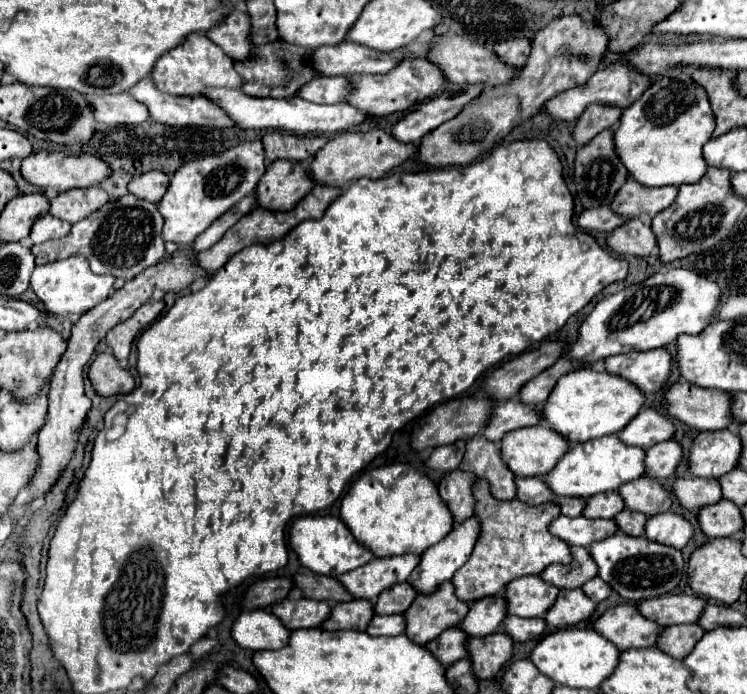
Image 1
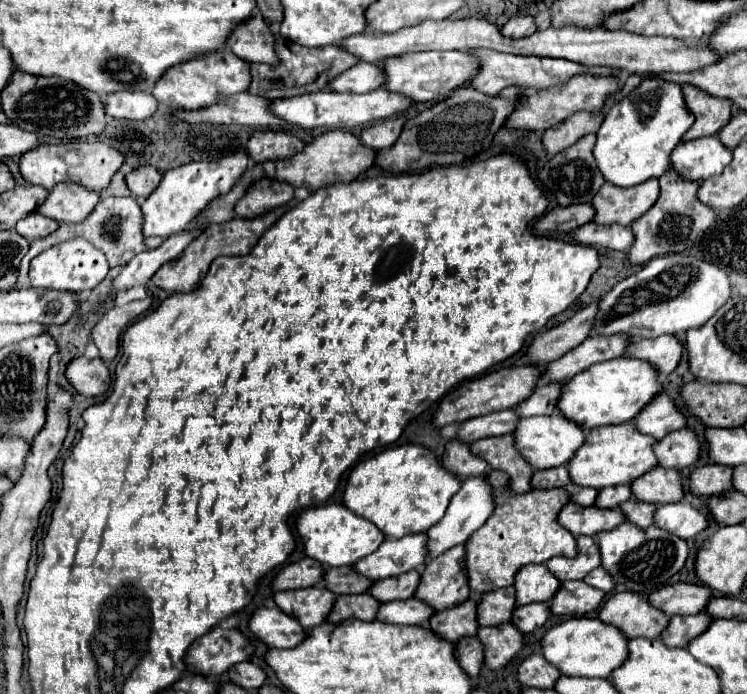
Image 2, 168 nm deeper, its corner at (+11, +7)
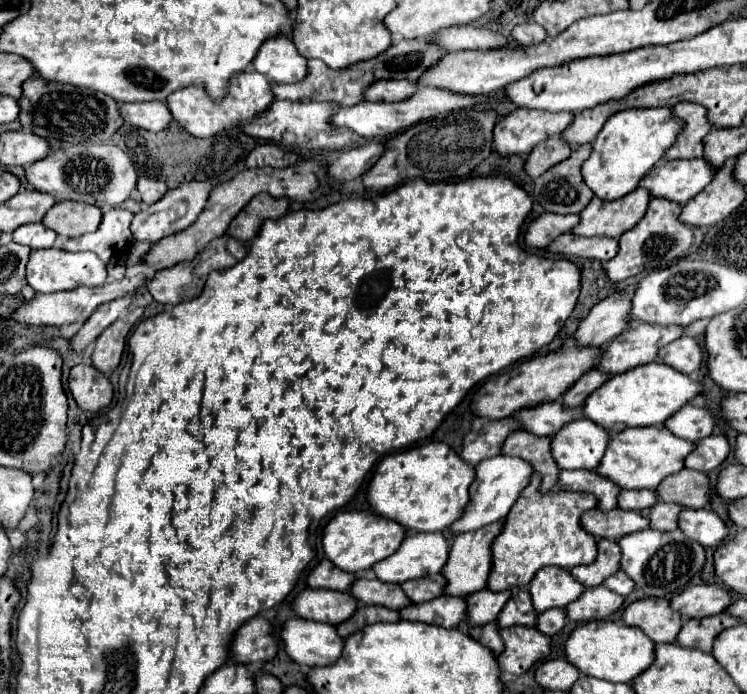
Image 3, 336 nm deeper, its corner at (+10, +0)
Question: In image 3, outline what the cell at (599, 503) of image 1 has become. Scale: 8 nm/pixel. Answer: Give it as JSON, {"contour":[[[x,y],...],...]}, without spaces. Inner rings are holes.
{"contour":[[[624,490],[622,496],[618,498],[618,508],[622,510],[644,510],[650,508],[658,502],[656,490],[642,490],[642,492],[630,492]]]}

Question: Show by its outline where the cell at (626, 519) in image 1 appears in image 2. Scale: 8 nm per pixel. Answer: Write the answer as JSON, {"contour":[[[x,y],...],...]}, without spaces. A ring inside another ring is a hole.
{"contour":[[[629,499],[629,501],[625,501],[619,509],[621,509],[623,515],[627,517],[627,521],[631,521],[633,525],[637,525],[637,527],[641,527],[641,529],[647,529],[649,525],[653,525],[655,505]]]}

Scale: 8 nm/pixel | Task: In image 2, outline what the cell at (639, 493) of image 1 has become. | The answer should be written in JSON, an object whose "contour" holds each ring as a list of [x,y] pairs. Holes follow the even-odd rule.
{"contour":[[[659,465],[653,467],[649,473],[637,477],[637,481],[633,481],[629,487],[637,501],[647,501],[653,505],[677,503],[683,497],[683,487],[677,469],[665,469]]]}

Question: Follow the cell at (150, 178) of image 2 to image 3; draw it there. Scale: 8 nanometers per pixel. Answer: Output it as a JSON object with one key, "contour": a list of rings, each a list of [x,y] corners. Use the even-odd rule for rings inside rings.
{"contour":[[[140,178],[138,180],[138,192],[140,192],[144,204],[154,204],[168,192],[168,186],[164,182],[160,182],[160,180]]]}

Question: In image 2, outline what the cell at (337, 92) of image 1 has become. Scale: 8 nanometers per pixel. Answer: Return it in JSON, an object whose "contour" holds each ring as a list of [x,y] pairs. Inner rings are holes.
{"contour":[[[357,63],[333,77],[327,87],[339,93],[369,93],[381,87],[381,69],[377,69],[377,65]]]}

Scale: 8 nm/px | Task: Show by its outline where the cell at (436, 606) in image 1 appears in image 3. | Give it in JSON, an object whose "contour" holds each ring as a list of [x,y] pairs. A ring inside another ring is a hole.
{"contour":[[[506,518],[492,522],[488,526],[482,526],[478,530],[472,530],[472,532],[462,532],[460,536],[454,538],[454,544],[452,544],[452,550],[450,550],[450,560],[448,560],[446,568],[442,570],[446,580],[450,580],[450,588],[446,588],[448,596],[468,596],[468,594],[478,592],[480,588],[486,586],[488,574],[490,574],[490,568],[492,568],[490,546],[492,546],[494,538],[502,532],[504,522],[506,522]]]}

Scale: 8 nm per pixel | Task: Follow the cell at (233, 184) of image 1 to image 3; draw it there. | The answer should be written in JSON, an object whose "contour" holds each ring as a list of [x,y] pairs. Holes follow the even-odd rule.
{"contour":[[[186,182],[186,184],[180,184],[176,190],[168,190],[162,200],[154,202],[152,206],[144,208],[142,212],[138,212],[134,216],[132,226],[130,226],[134,238],[146,238],[144,242],[154,244],[154,242],[158,242],[164,236],[170,236],[170,234],[186,230],[190,224],[194,224],[194,220],[198,218],[198,214],[206,206],[210,190],[212,190],[210,182]]]}

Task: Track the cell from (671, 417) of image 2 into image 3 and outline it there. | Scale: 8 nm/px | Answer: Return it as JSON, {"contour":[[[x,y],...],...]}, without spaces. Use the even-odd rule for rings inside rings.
{"contour":[[[688,404],[682,408],[682,412],[674,414],[672,420],[666,422],[666,426],[684,440],[698,442],[702,438],[708,438],[716,428],[716,416],[708,408],[698,408]]]}

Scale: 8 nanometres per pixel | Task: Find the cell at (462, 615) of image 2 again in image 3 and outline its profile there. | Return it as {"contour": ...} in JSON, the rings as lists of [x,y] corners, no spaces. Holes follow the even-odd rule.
{"contour":[[[482,588],[474,594],[468,596],[470,600],[470,616],[468,616],[468,626],[482,626],[488,624],[490,620],[494,620],[500,610],[504,608],[504,604],[510,598],[510,590],[504,592],[492,592],[488,588]]]}

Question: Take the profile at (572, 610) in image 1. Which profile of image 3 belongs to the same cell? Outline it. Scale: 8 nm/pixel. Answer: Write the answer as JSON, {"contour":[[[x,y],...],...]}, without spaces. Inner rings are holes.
{"contour":[[[594,586],[586,588],[578,600],[566,606],[568,618],[576,622],[590,622],[590,620],[602,620],[612,616],[624,606],[624,596],[604,588]]]}

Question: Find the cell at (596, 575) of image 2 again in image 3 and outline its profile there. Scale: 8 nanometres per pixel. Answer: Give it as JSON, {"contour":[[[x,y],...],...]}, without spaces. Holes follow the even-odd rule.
{"contour":[[[622,570],[616,572],[614,576],[606,578],[604,586],[610,588],[610,590],[614,590],[614,592],[618,592],[618,594],[622,594],[622,596],[628,596],[628,594],[634,590],[634,582],[632,582],[632,580],[628,578],[628,574],[622,572]]]}

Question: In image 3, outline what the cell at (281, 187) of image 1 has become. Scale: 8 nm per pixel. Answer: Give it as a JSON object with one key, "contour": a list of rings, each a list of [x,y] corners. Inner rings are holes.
{"contour":[[[258,194],[250,200],[250,204],[232,220],[226,234],[236,238],[238,242],[250,242],[258,234],[258,228],[266,218],[282,218],[288,212],[288,198],[272,198],[266,194]]]}

